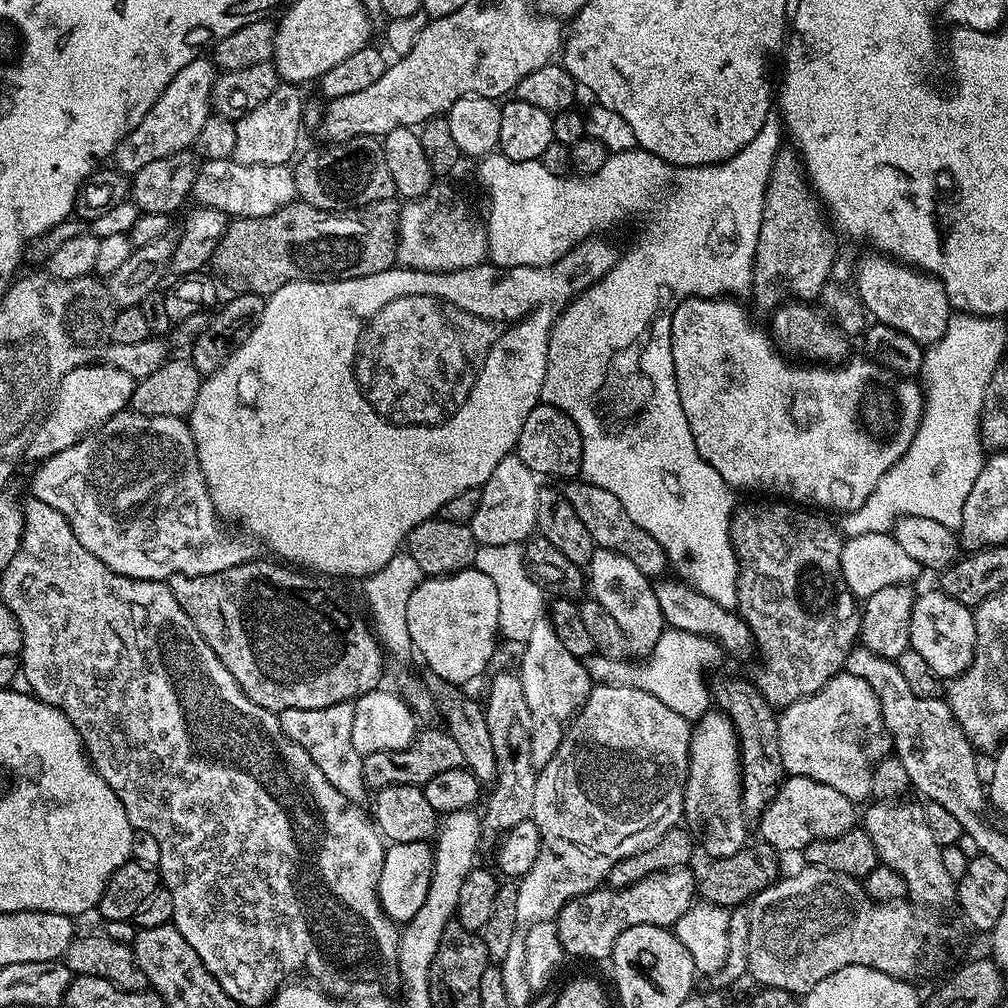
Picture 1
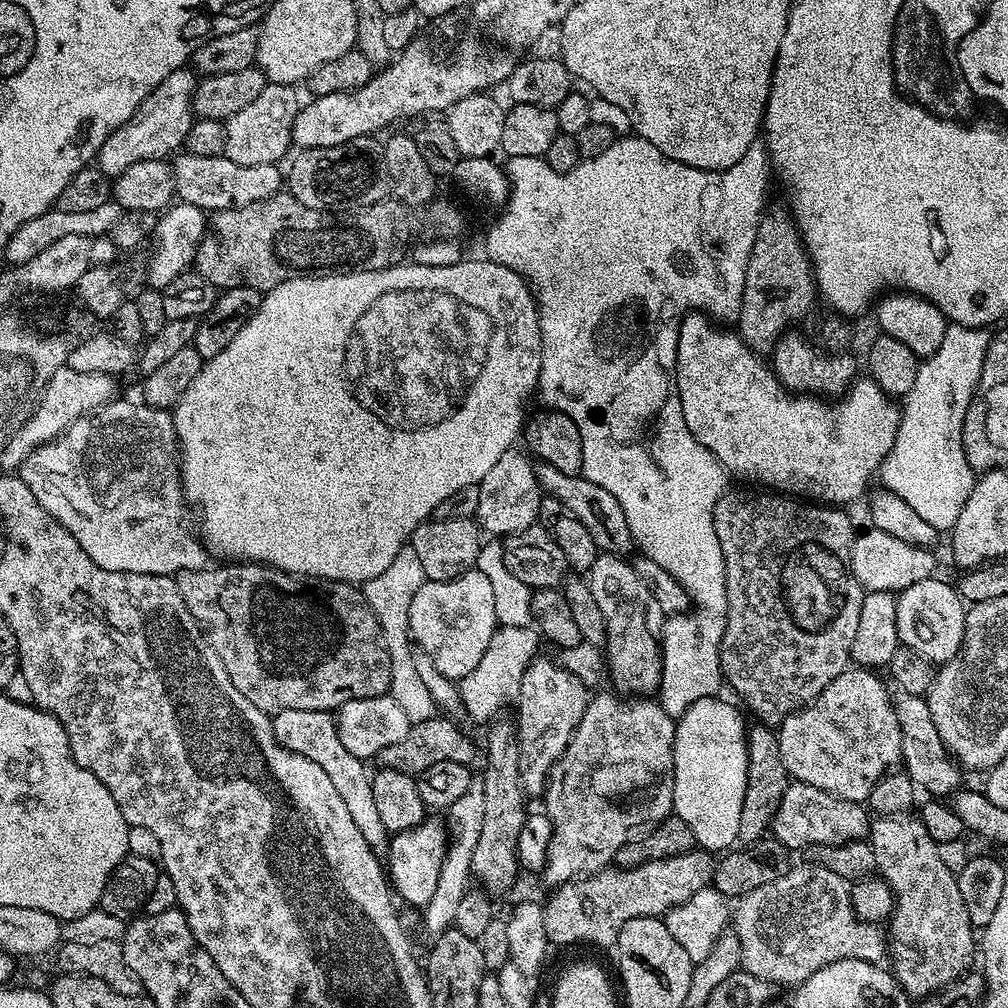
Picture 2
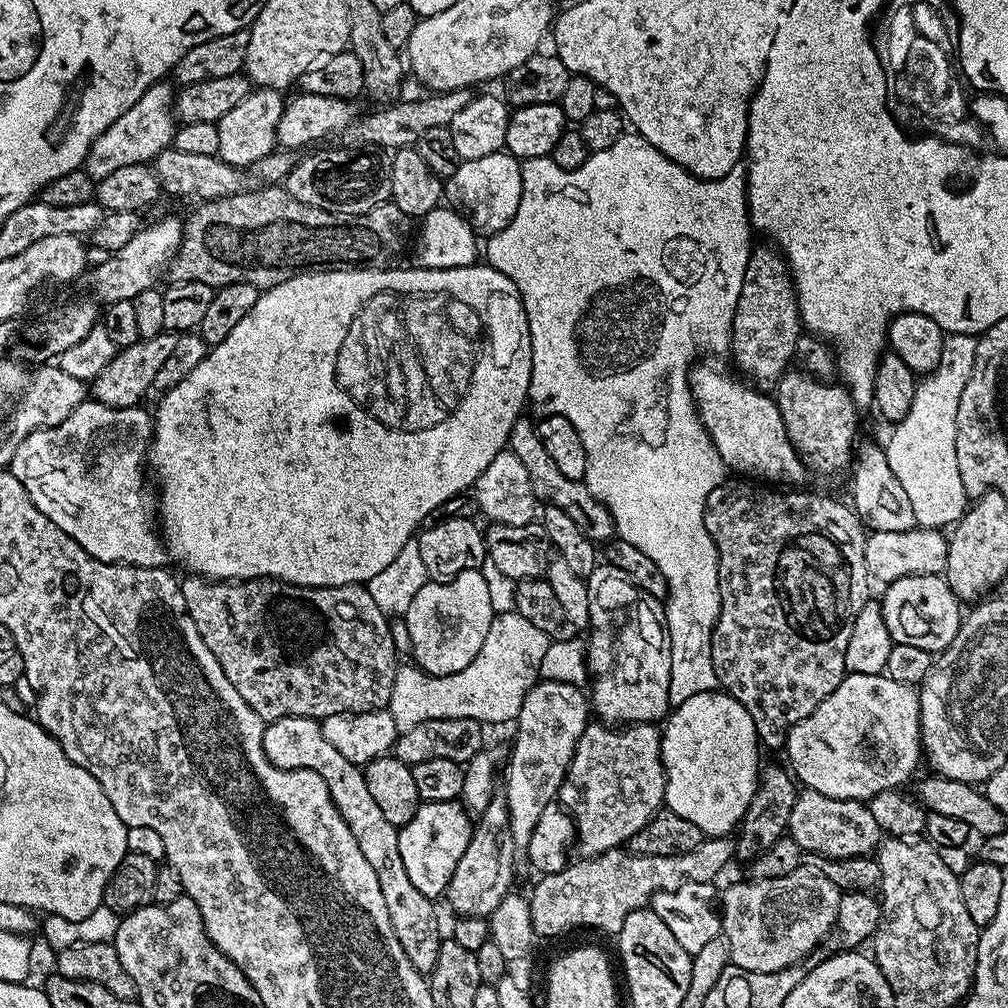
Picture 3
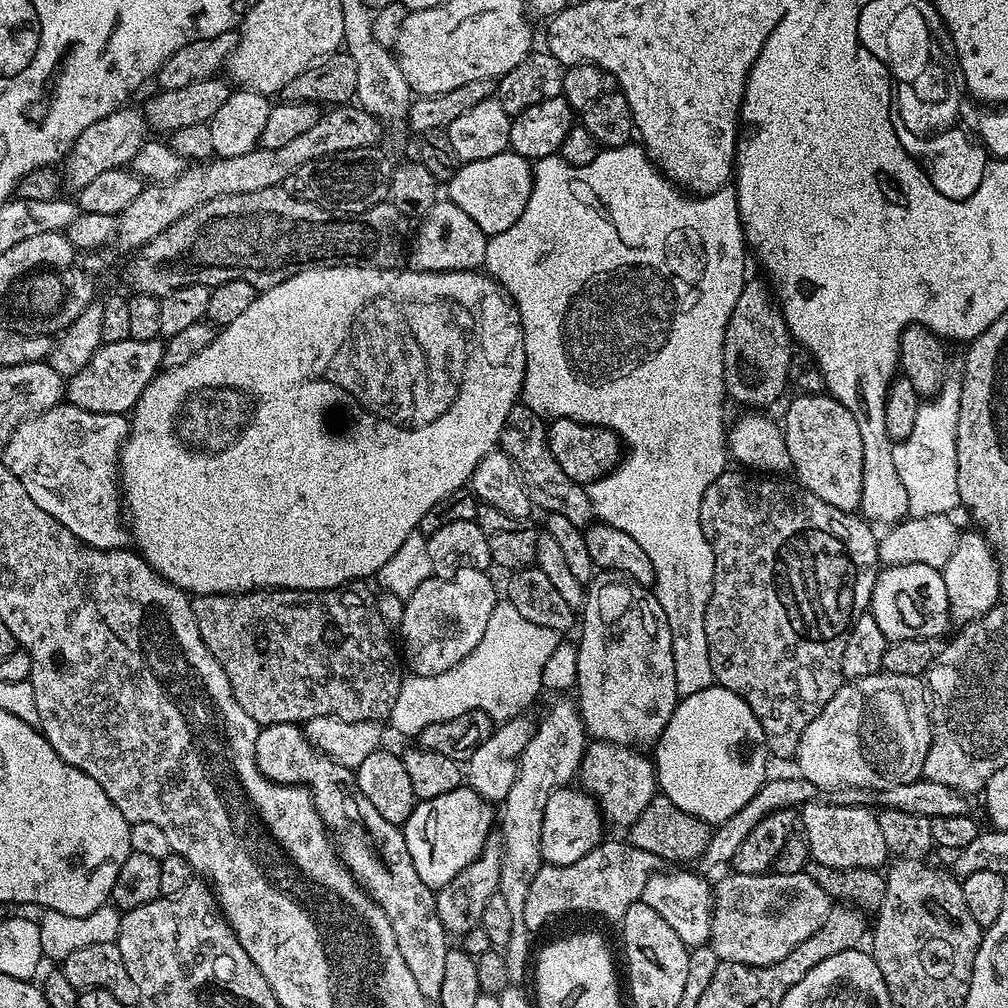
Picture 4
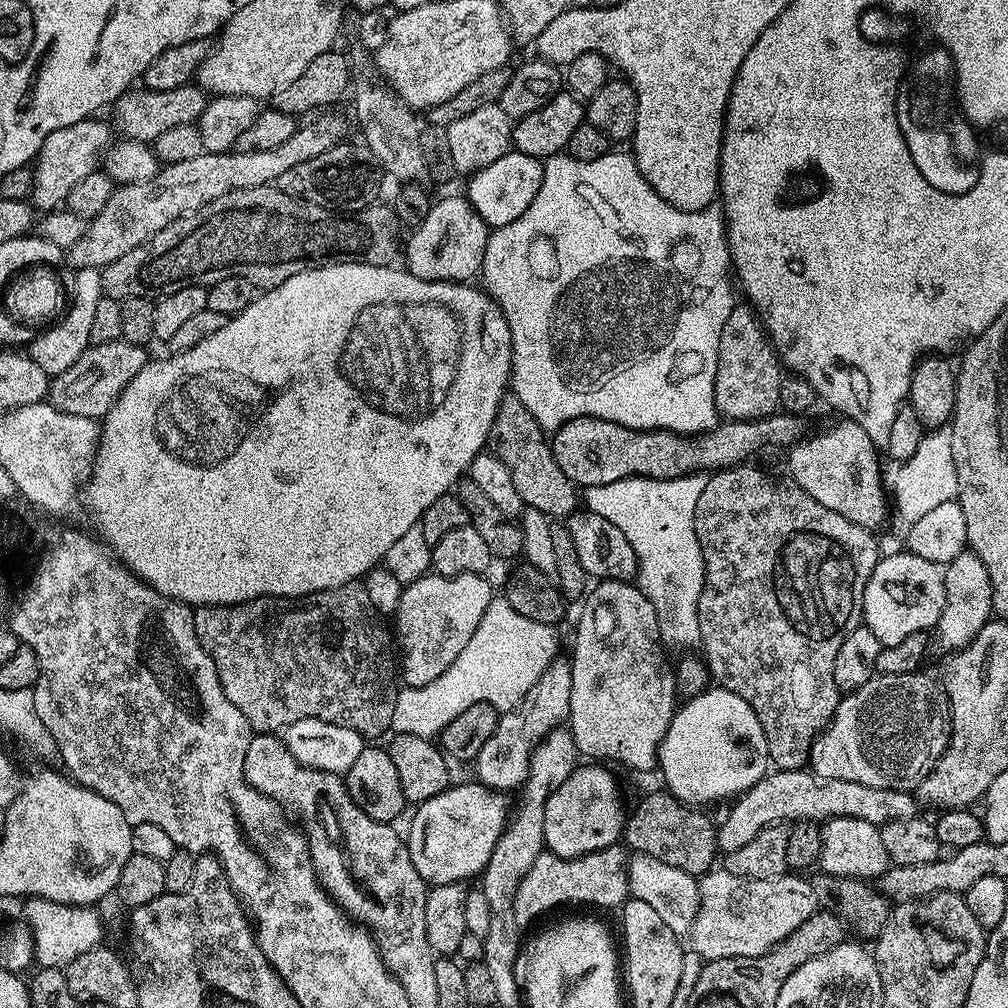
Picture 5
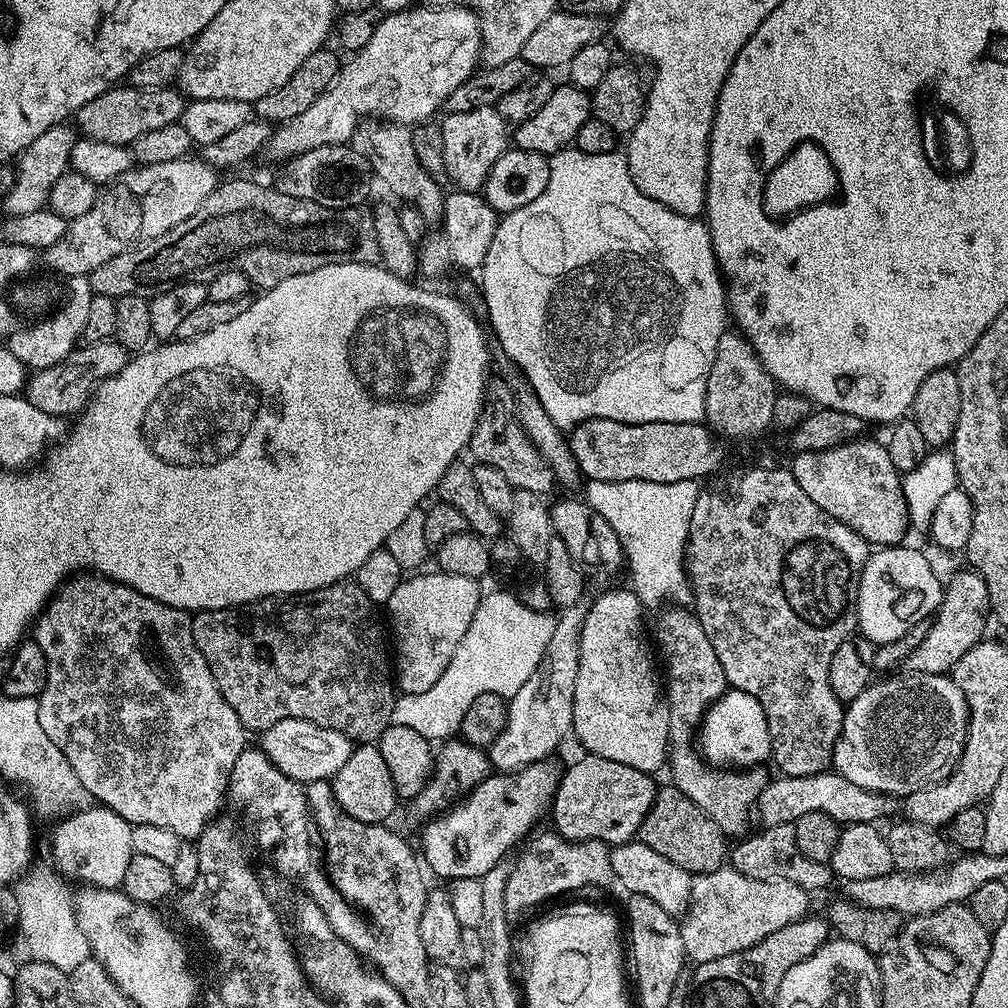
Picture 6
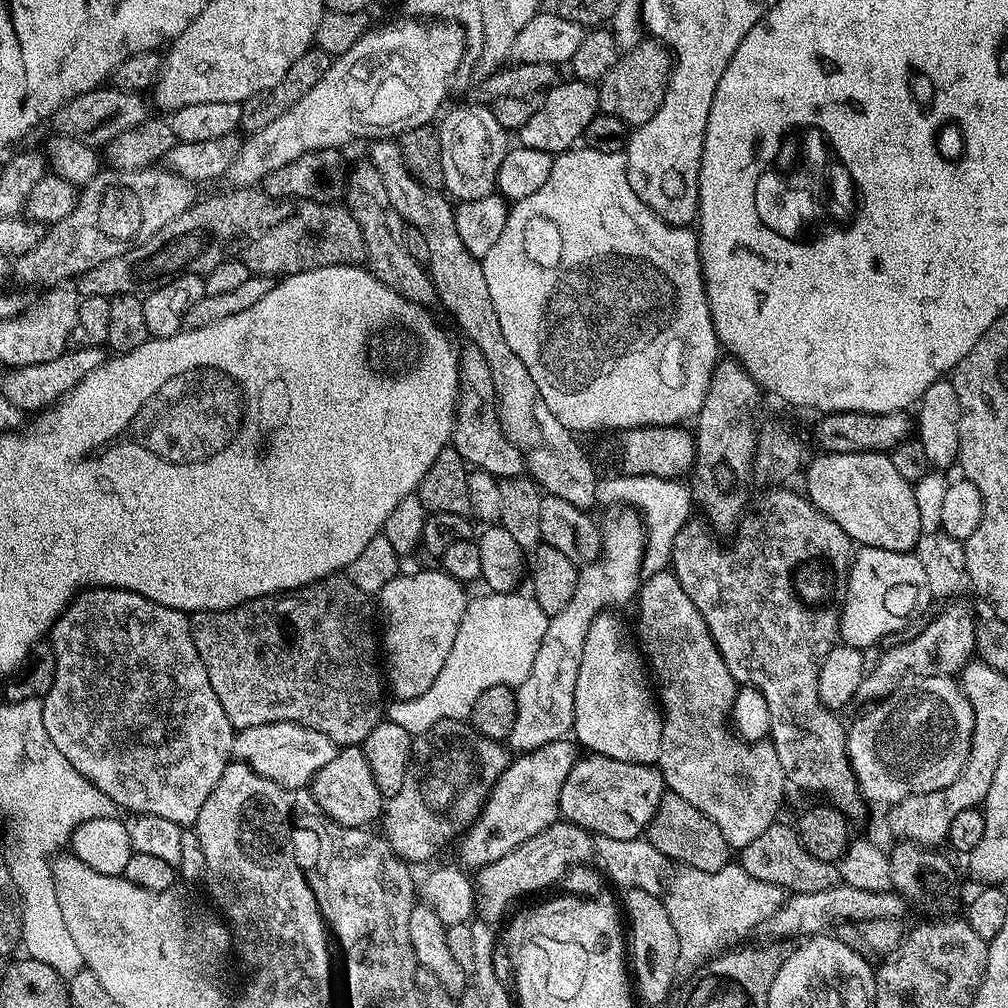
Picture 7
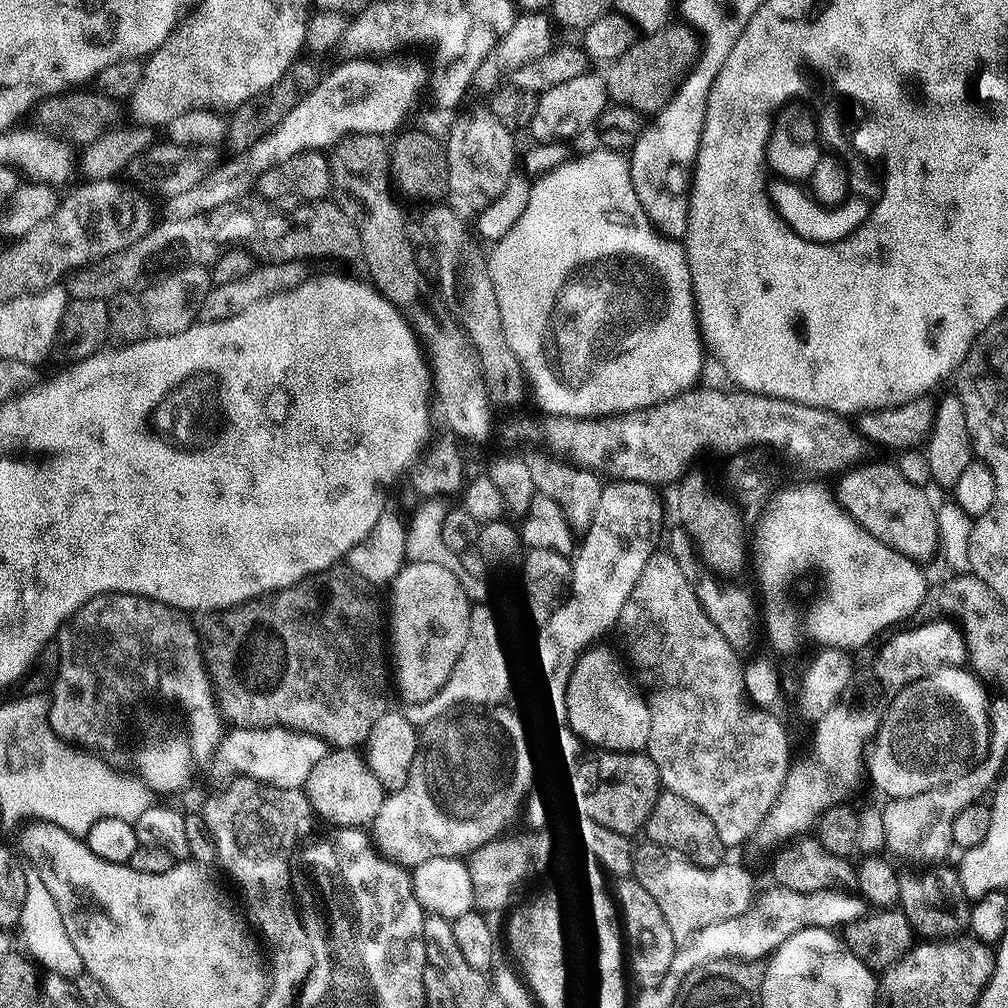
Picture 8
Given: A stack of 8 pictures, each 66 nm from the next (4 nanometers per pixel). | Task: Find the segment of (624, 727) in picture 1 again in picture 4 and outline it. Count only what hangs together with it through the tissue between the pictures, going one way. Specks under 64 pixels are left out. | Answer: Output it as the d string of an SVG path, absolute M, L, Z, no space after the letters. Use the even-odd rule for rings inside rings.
M597 740L585 747L578 773L578 784L599 804L601 813L609 825L631 826L638 814L646 810L652 797L657 795L656 769L653 761L640 752L643 751L623 744L607 744L604 740Z

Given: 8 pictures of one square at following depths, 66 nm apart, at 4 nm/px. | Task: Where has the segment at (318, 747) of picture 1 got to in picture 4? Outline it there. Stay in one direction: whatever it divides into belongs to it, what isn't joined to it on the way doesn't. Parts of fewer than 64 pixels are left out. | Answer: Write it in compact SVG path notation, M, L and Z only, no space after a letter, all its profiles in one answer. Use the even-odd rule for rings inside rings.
M270 724L258 734L256 760L264 760L264 775L271 780L276 777L276 764L272 764L272 760L284 760L284 748L276 748L276 744L288 744L288 748L292 748L292 752L288 752L288 764L292 764L292 768L288 768L284 776L292 776L292 784L310 789L312 801L316 803L324 827L338 845L338 855L345 868L390 918L398 950L402 952L410 974L414 974L414 982L418 982L418 990L422 990L426 999L439 1001L450 944L444 933L445 923L436 912L436 892L426 886L422 878L418 878L418 870L414 870L414 861L410 859L410 850L406 850L403 831L397 825L386 822L386 818L374 810L370 798L358 790L353 769L342 766L336 760L329 760L317 751L304 760L304 756L300 756L300 748L308 752L313 747L295 724ZM300 760L304 760L304 764L300 764Z

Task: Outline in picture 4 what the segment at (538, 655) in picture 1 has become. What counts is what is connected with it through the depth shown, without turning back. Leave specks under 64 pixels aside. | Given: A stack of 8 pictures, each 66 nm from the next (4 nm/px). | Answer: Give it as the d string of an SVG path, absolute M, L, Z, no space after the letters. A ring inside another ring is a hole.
M568 698L553 699L556 701L545 710L544 717L535 721L530 742L526 742L526 750L522 750L514 786L510 786L510 794L506 794L502 801L501 808L504 809L501 812L499 809L498 812L498 834L503 846L503 858L499 868L497 893L506 901L512 918L509 940L504 947L505 967L510 970L524 967L532 954L532 933L526 926L524 912L529 886L544 865L541 858L542 814L546 814L546 798L550 798L554 790L573 783L580 771L586 747L586 733L580 710L571 699L564 699Z

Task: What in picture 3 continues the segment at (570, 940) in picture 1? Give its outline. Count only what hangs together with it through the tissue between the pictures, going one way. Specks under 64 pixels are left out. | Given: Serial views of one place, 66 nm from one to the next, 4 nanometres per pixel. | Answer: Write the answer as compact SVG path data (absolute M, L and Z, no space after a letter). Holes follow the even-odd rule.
M714 836L701 839L692 852L683 852L673 856L638 856L623 847L611 848L597 856L580 858L569 863L568 867L558 870L549 876L541 875L540 881L532 888L532 894L527 897L532 919L533 930L537 937L560 936L571 928L597 928L600 932L618 934L622 930L622 922L626 914L639 908L649 907L650 901L657 892L673 892L678 886L690 882L711 884L716 875L734 860L734 844L728 836Z

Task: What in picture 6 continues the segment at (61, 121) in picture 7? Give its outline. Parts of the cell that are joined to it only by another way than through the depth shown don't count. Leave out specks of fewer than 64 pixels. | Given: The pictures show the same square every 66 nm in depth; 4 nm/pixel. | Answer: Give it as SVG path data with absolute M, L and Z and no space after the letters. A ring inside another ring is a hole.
M113 86L94 98L94 102L82 106L74 120L75 123L80 123L78 132L81 137L132 146L138 138L150 134L150 130L162 130L162 126L177 123L184 113L185 105L184 93L175 87L146 90L131 86Z

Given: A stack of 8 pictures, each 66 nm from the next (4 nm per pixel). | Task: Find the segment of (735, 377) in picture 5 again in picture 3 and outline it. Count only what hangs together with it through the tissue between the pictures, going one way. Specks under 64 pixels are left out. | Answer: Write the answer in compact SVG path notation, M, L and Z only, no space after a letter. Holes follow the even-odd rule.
M753 247L746 262L746 278L742 282L742 294L738 294L730 341L735 371L760 390L775 389L785 372L789 371L791 364L788 363L793 363L795 343L802 333L796 288L792 284L788 262L775 247L767 247Z

